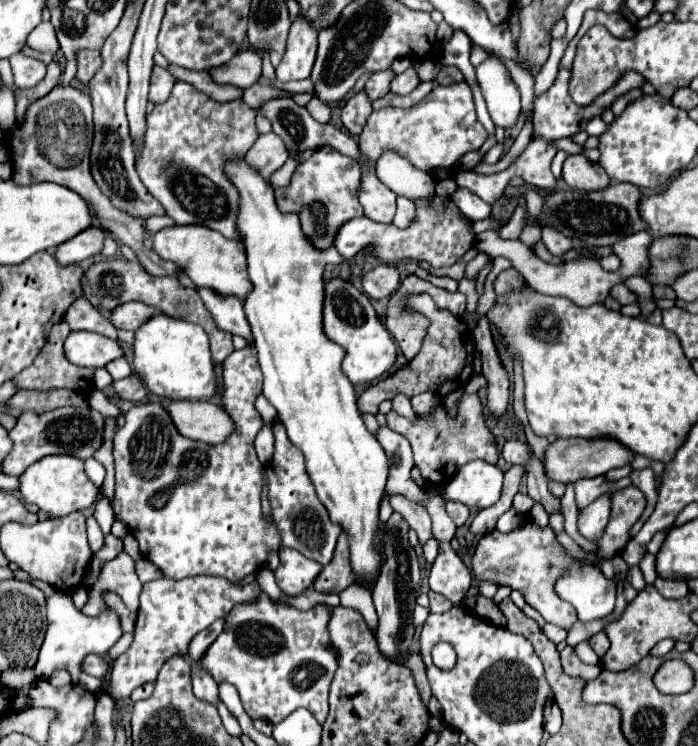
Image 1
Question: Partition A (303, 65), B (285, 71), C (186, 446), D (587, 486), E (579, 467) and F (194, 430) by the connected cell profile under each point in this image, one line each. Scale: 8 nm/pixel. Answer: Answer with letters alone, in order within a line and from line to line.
A B
C
D
E
F

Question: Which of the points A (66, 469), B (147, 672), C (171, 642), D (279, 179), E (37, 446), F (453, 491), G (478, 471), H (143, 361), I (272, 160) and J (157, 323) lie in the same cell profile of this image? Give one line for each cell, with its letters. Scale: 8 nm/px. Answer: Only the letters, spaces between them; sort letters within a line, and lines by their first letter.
A
B C
D
E
F G
H J
I

